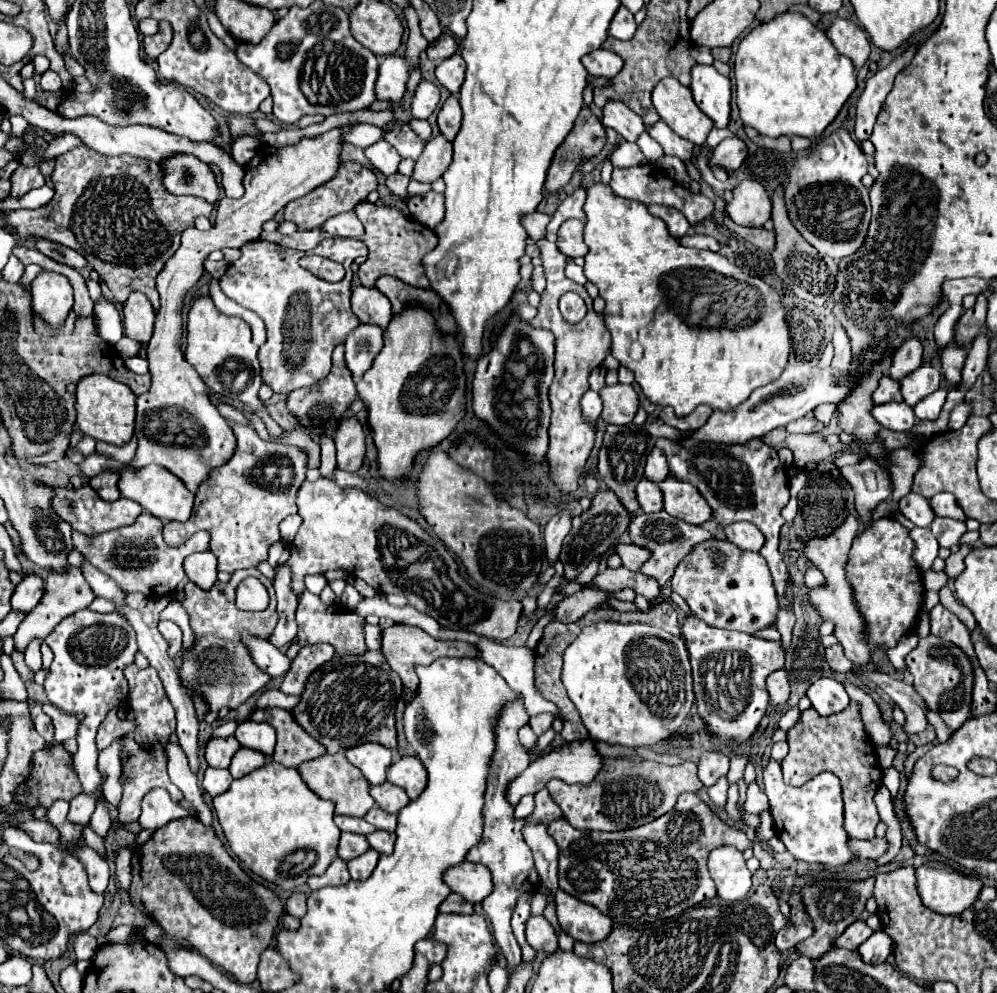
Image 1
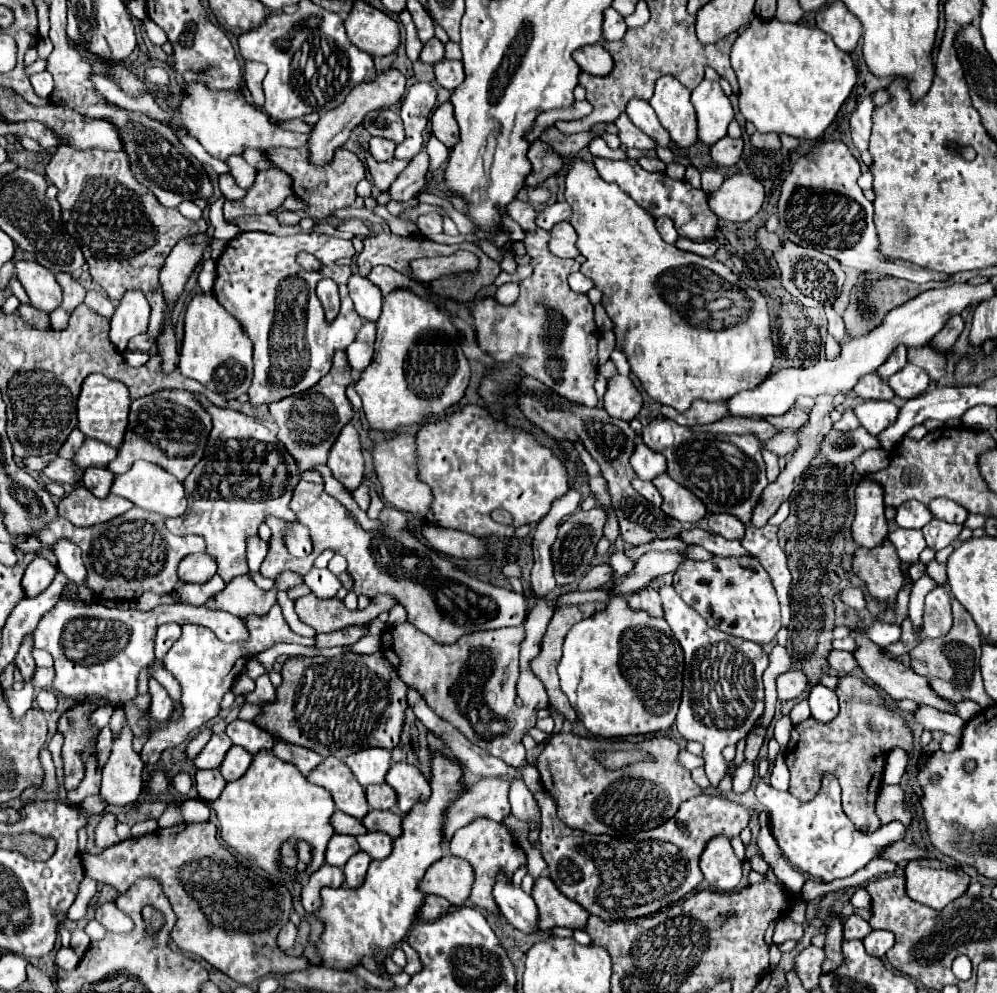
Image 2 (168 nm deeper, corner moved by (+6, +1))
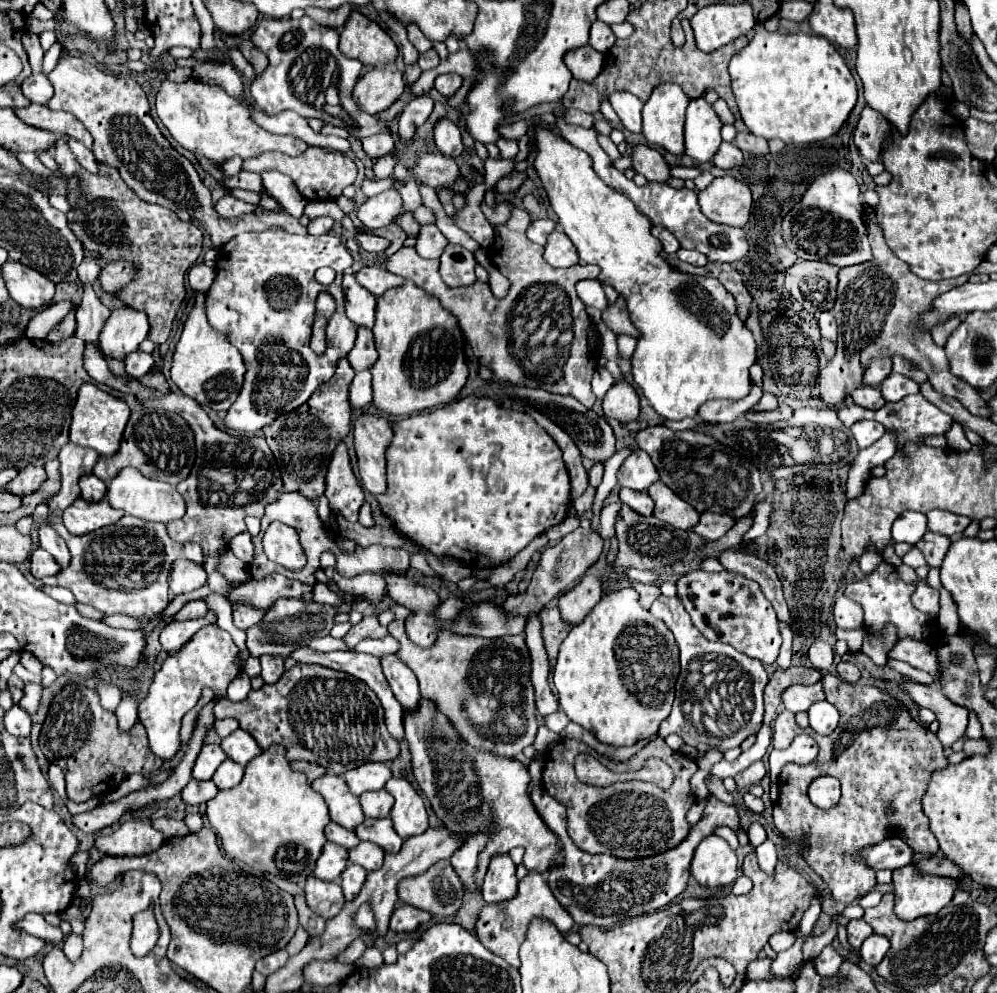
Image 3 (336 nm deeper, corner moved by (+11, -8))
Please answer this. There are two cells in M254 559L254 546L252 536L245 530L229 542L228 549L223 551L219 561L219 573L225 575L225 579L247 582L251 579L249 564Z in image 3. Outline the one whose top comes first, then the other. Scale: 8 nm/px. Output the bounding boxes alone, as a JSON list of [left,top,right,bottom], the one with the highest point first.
[[228,530,254,566],[217,549,251,583]]

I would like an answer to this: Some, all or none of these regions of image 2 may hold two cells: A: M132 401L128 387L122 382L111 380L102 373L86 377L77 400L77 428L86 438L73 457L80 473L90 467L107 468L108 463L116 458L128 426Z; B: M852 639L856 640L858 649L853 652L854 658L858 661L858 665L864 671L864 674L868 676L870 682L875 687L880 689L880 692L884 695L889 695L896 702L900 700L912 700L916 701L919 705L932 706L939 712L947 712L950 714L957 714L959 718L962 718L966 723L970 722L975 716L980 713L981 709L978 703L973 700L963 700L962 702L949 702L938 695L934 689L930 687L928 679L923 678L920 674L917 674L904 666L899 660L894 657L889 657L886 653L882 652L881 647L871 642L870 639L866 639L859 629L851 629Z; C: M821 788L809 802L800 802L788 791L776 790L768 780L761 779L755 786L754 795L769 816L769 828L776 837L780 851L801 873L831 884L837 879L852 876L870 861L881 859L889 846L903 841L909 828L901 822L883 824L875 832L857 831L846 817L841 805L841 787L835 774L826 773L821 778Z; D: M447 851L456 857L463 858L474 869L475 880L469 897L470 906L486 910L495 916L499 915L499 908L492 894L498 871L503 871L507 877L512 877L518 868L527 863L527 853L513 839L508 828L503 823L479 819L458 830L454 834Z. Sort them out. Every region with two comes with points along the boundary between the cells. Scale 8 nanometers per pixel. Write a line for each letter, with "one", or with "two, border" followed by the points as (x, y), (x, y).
A: two, border (86, 438), (97, 439), (116, 449)
B: one
C: one
D: one

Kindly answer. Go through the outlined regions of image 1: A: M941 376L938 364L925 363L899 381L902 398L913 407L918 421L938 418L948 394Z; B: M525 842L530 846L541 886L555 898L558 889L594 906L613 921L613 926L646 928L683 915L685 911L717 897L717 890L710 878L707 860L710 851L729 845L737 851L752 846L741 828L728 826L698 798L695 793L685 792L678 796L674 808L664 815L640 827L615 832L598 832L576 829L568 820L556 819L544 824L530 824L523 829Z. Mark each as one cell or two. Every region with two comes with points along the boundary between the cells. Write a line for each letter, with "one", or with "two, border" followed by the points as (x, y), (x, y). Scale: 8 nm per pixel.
A: two, border (942, 383), (937, 389), (922, 398), (914, 407)
B: two, border (547, 825), (546, 832), (555, 842), (558, 850), (557, 880), (559, 888)

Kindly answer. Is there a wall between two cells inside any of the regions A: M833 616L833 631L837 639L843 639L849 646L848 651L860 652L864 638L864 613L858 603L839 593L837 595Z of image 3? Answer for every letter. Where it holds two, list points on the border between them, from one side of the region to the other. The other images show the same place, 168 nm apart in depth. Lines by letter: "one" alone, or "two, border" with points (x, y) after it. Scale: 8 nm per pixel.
A: two, border (834, 627), (843, 629), (863, 628)

